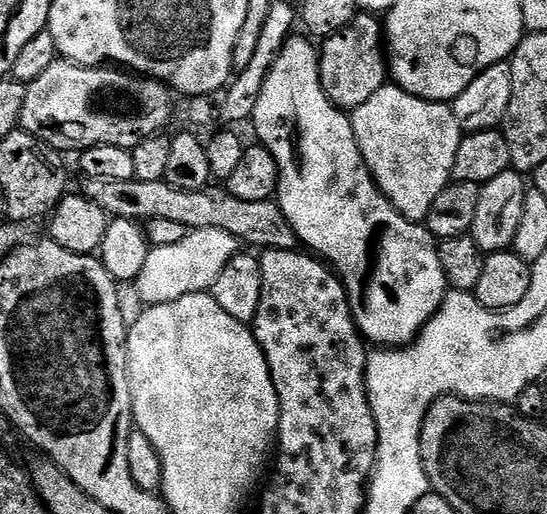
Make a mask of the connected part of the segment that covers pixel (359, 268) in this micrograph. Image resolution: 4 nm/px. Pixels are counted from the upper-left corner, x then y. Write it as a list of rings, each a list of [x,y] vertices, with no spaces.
[[[308,35],[290,36],[283,50],[279,50],[279,58],[275,58],[275,66],[271,66],[267,82],[263,82],[263,91],[251,117],[252,124],[261,139],[258,140],[260,147],[267,149],[279,166],[277,204],[287,222],[291,222],[298,241],[310,253],[328,262],[341,277],[358,332],[373,346],[400,348],[412,344],[421,333],[421,327],[445,300],[447,285],[443,266],[439,266],[438,241],[424,223],[399,214],[379,190],[355,142],[352,119],[333,105],[323,90],[319,48]]]

